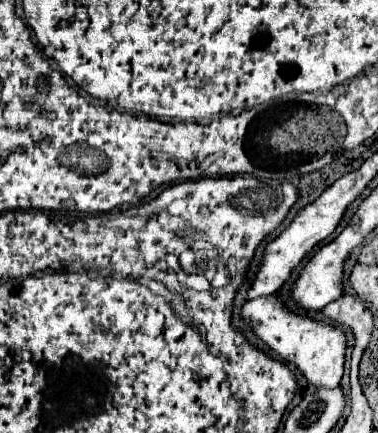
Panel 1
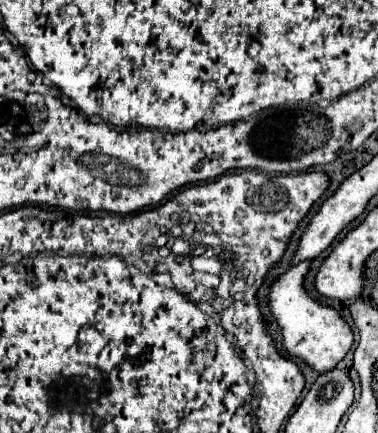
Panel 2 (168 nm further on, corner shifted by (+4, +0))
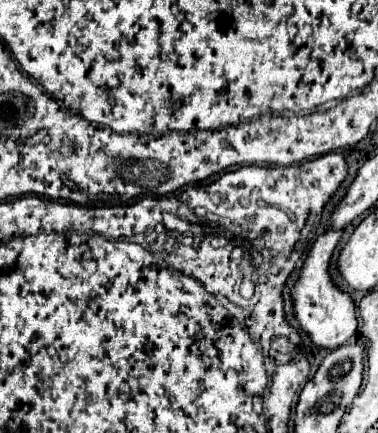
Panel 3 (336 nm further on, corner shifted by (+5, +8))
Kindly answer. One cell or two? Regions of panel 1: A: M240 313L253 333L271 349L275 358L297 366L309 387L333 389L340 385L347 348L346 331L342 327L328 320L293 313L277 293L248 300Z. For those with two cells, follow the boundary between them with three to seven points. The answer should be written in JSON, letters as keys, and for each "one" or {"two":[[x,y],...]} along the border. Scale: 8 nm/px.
{"A":"one"}

